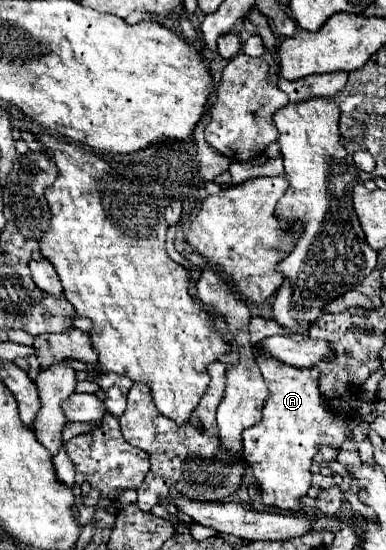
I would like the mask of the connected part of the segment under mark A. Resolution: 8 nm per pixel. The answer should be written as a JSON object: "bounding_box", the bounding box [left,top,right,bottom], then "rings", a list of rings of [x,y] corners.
{"bounding_box":[243,357,347,511],"rings":[[[257,357],[257,365],[263,373],[269,397],[267,405],[263,405],[263,419],[243,431],[243,457],[253,471],[261,499],[267,507],[301,511],[301,499],[311,489],[313,473],[309,467],[319,453],[319,445],[327,443],[341,447],[347,441],[347,423],[339,413],[323,407],[319,373],[313,367],[293,369],[269,357]]]}

